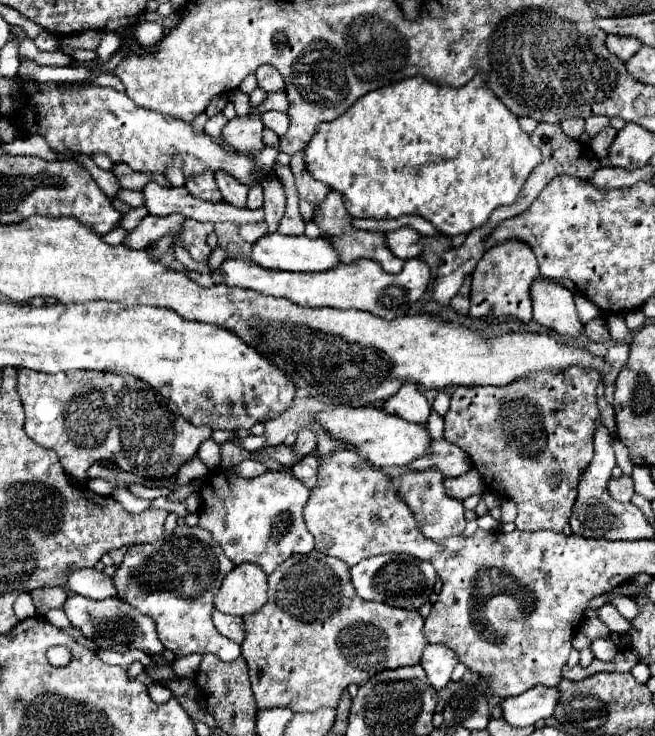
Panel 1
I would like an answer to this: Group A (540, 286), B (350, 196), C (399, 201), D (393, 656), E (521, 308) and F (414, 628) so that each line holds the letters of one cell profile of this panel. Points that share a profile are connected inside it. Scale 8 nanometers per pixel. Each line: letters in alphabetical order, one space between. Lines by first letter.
A
B C
D F
E

